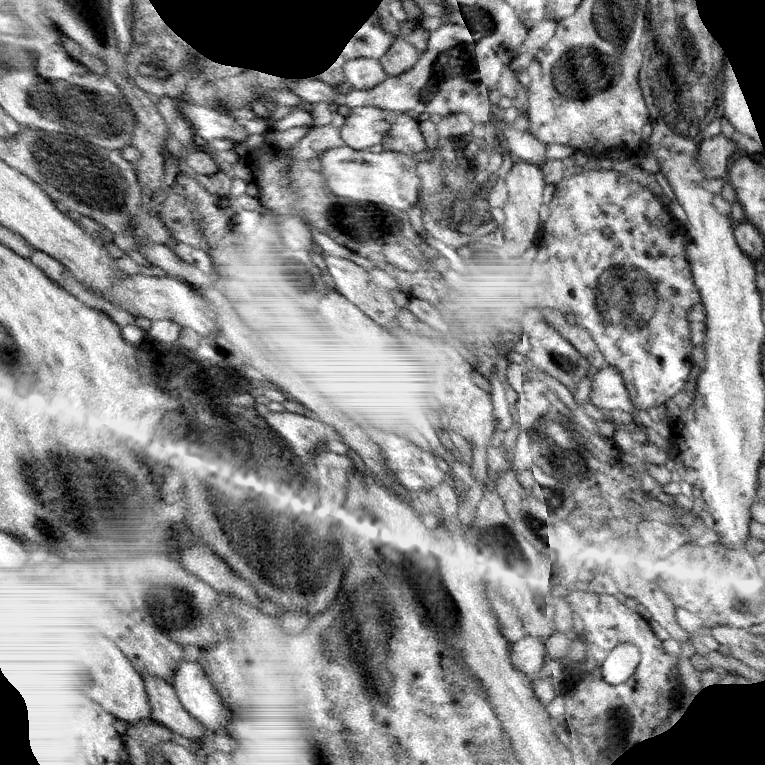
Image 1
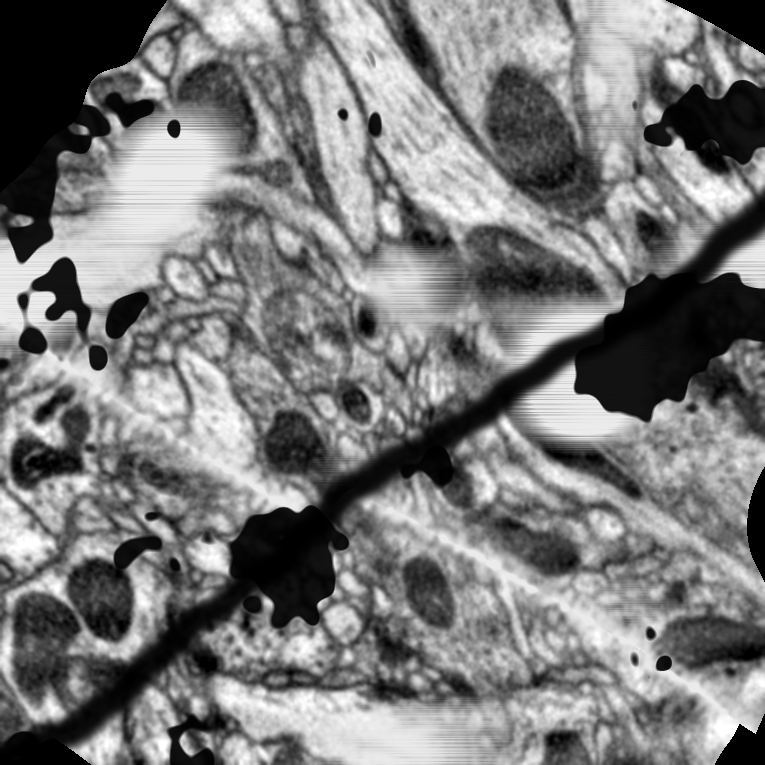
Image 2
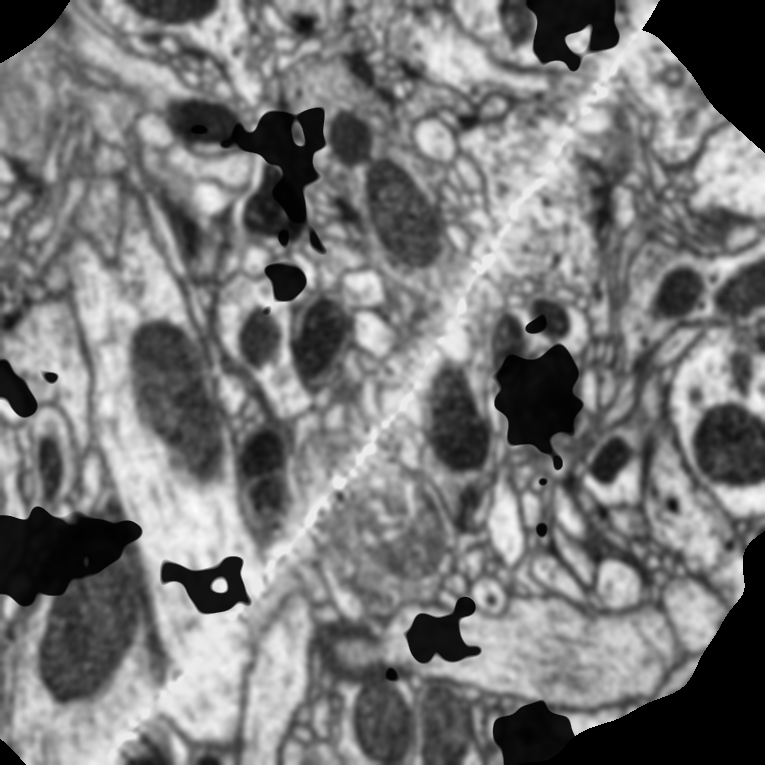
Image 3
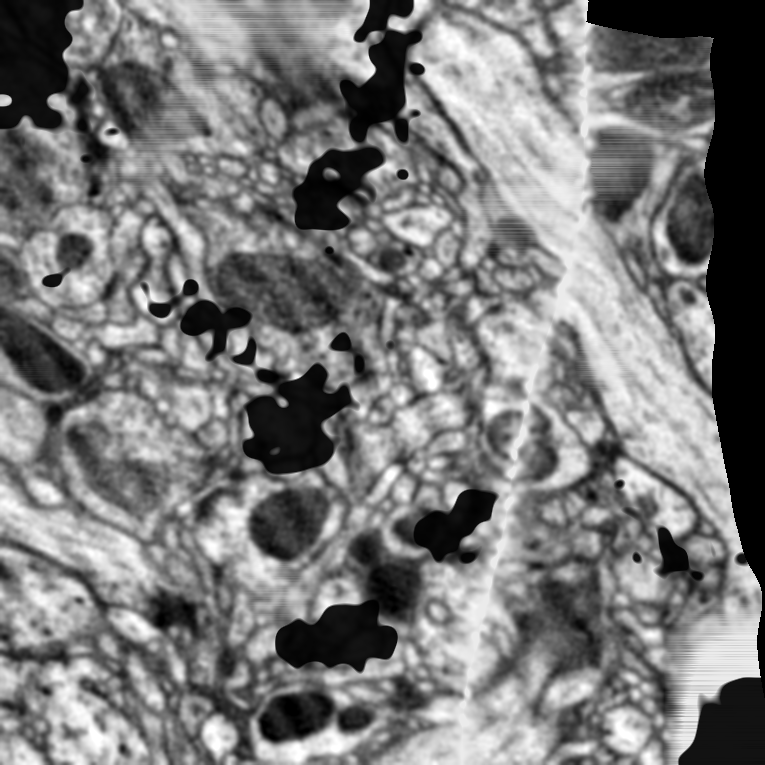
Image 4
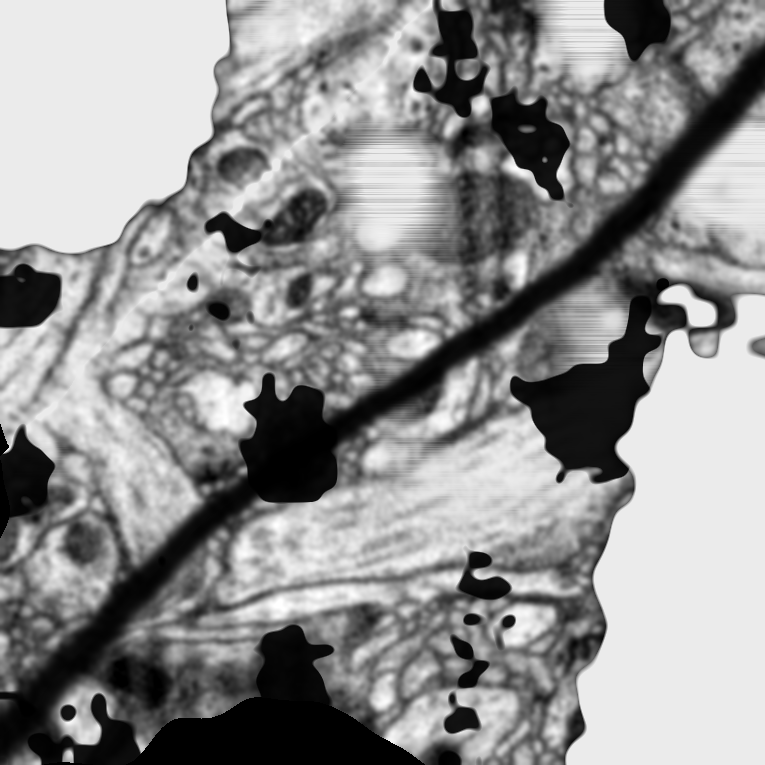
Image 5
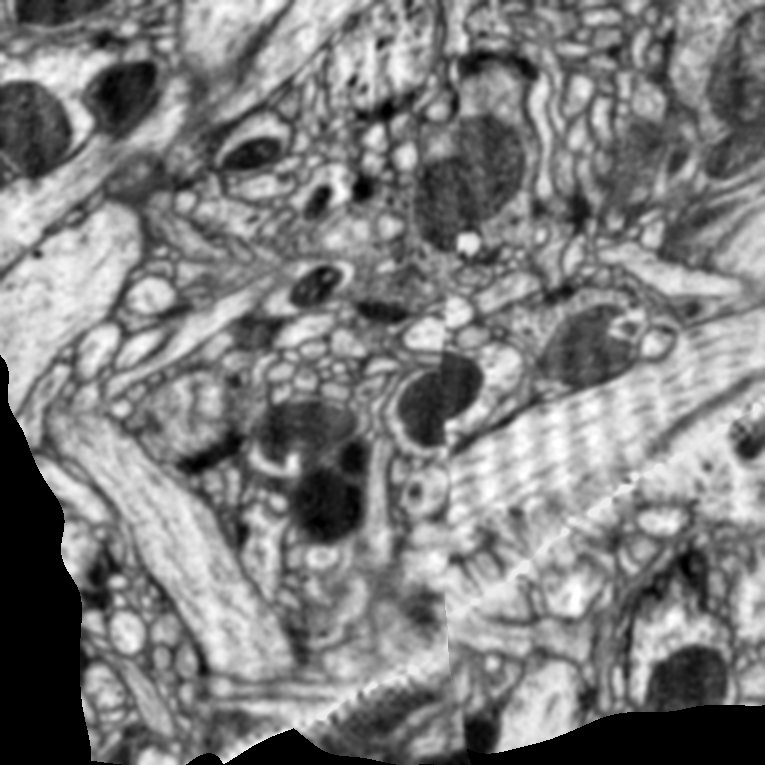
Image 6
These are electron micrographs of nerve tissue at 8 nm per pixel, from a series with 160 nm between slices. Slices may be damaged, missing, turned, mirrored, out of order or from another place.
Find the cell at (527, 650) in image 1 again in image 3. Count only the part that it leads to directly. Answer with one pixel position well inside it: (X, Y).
(151, 127)

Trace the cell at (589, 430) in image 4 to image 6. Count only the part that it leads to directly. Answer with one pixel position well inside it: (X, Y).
(151, 296)

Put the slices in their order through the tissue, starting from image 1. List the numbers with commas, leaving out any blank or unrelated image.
1, 2, 3, 5, 6, 4

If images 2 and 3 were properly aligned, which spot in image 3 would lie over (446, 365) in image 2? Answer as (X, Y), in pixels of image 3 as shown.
(288, 386)

